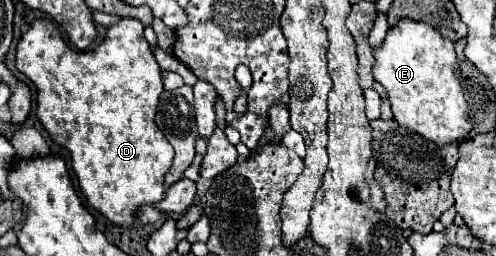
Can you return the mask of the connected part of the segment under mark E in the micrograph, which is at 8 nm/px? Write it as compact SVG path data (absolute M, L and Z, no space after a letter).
M398 19L398 23L388 29L380 49L374 51L372 75L386 89L394 119L400 125L420 133L422 137L434 141L440 147L448 143L458 143L470 133L470 127L472 127L470 107L466 103L466 97L460 85L460 71L458 71L458 61L454 53L454 41L442 37L438 31L432 29L432 25L418 23L412 19Z

